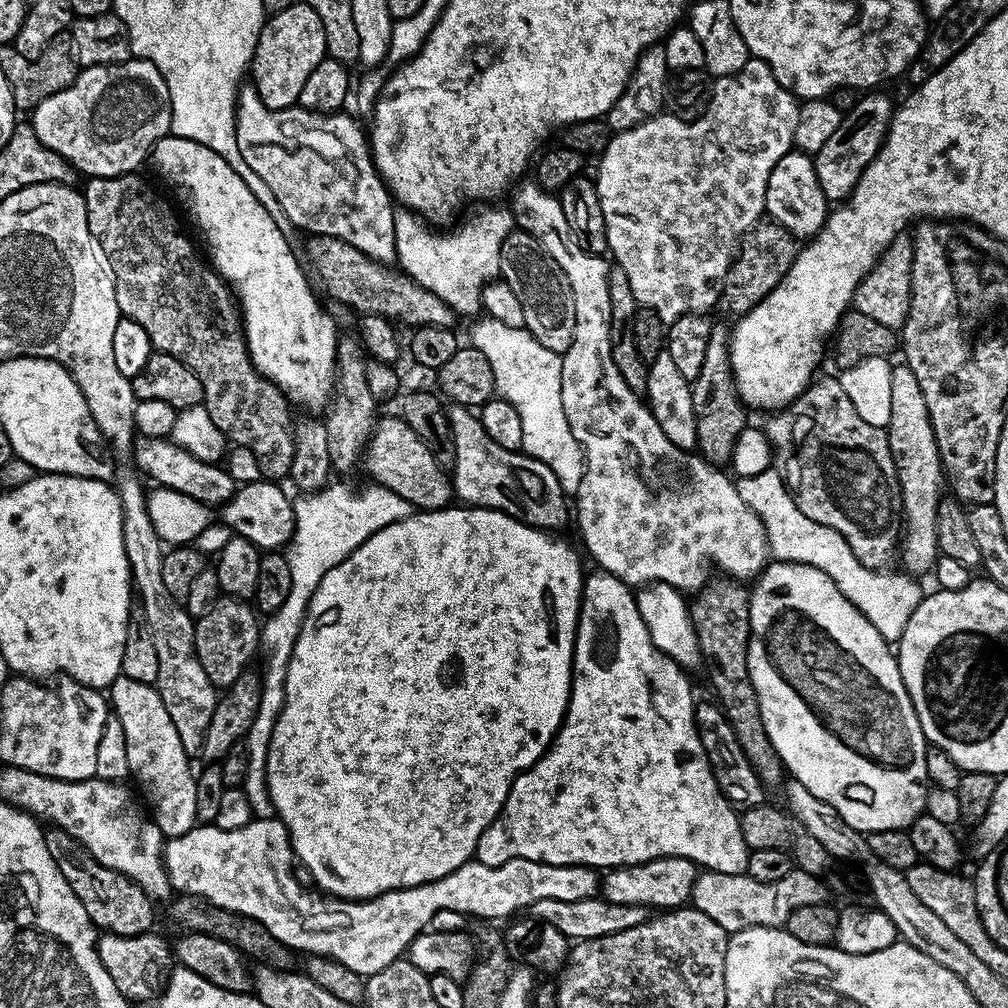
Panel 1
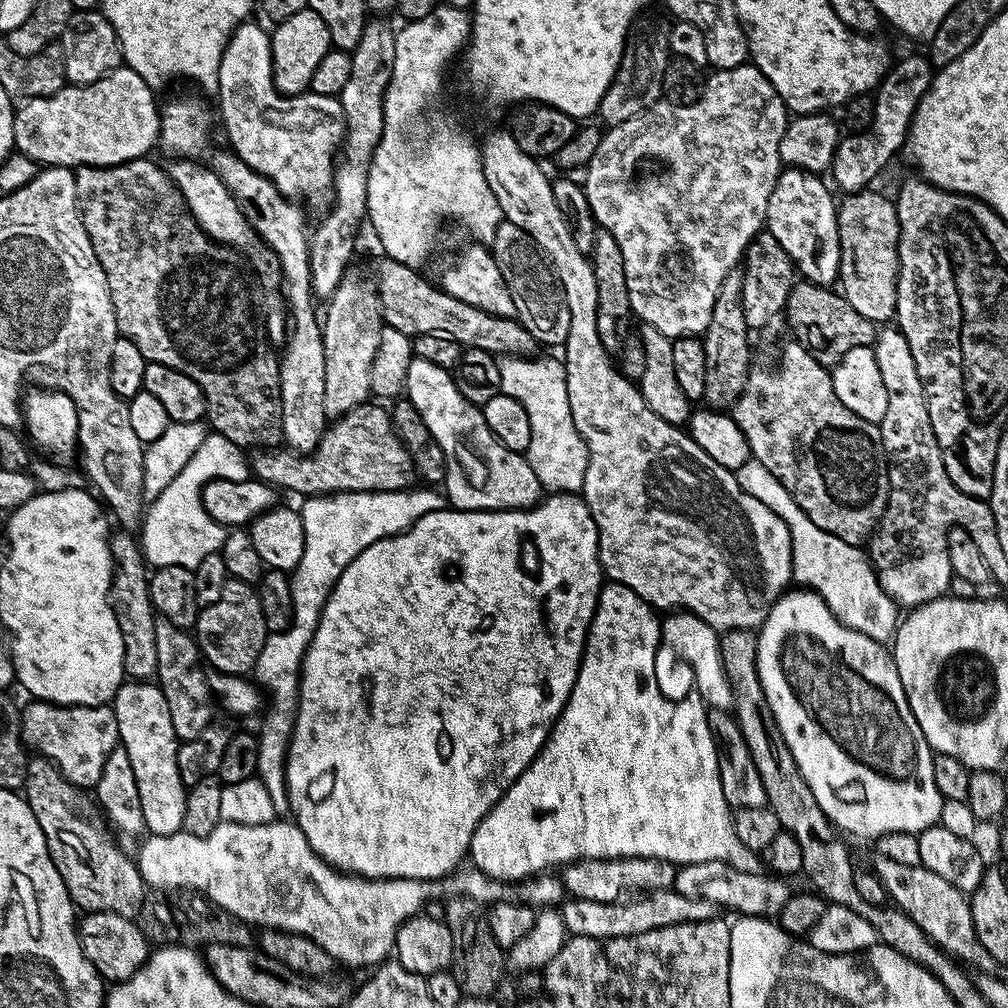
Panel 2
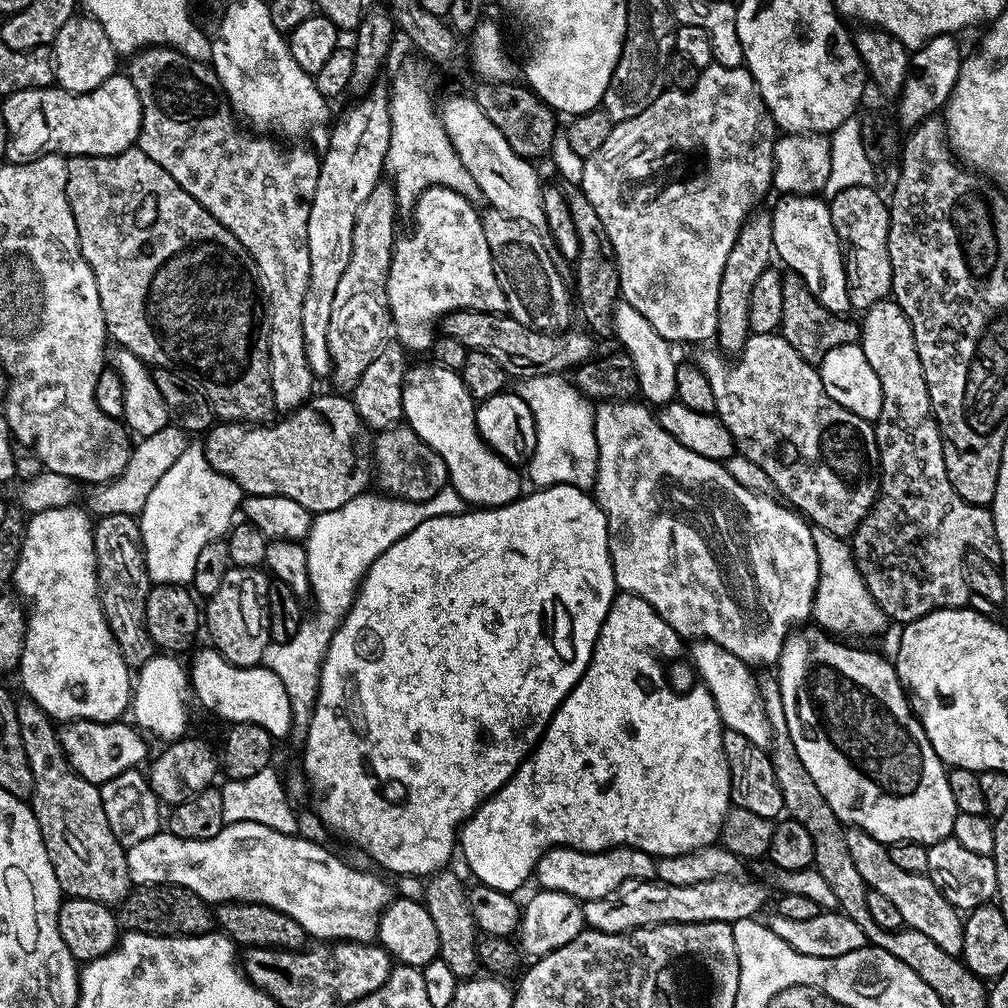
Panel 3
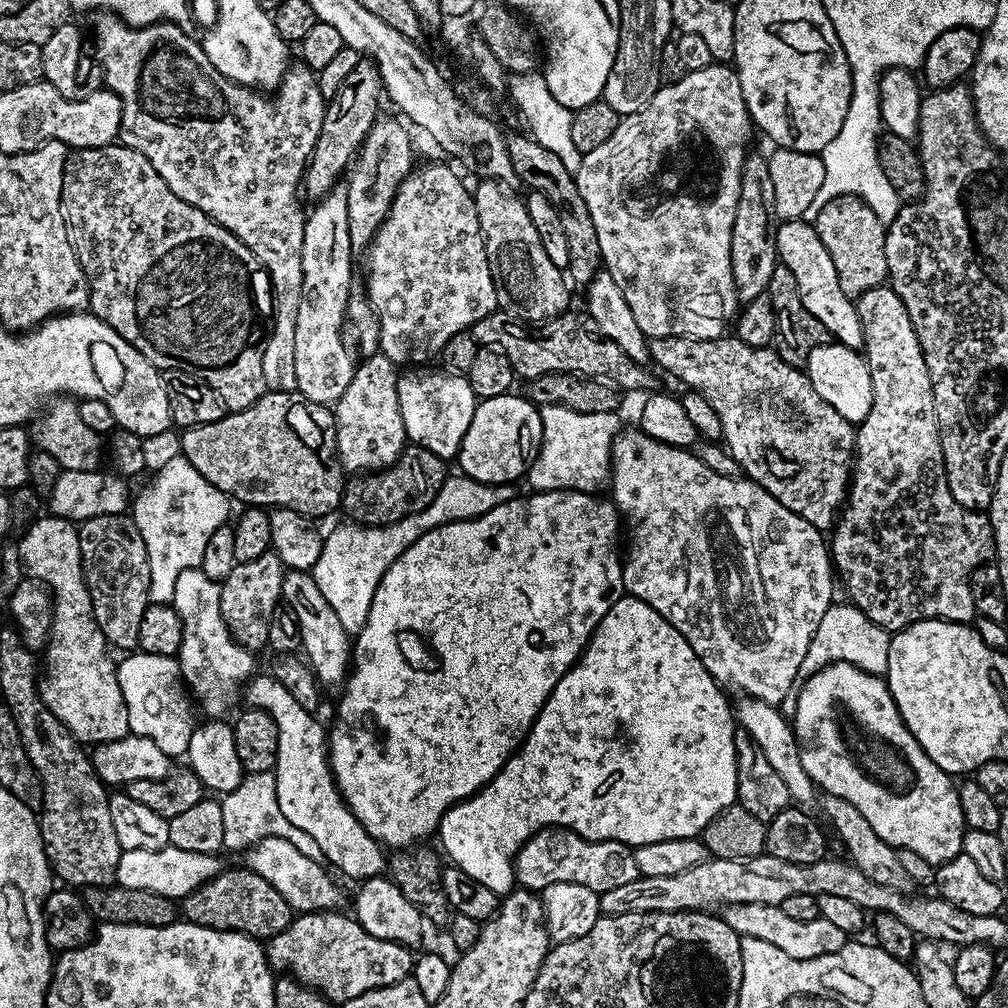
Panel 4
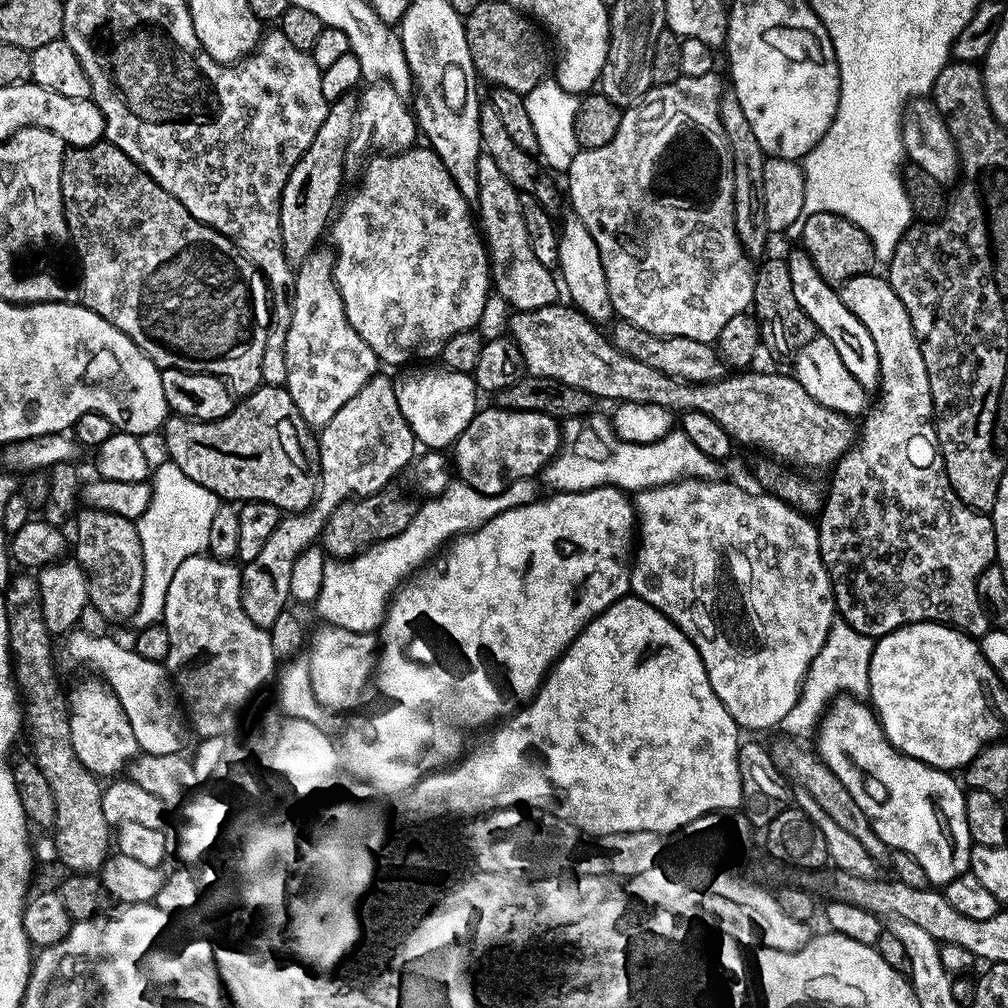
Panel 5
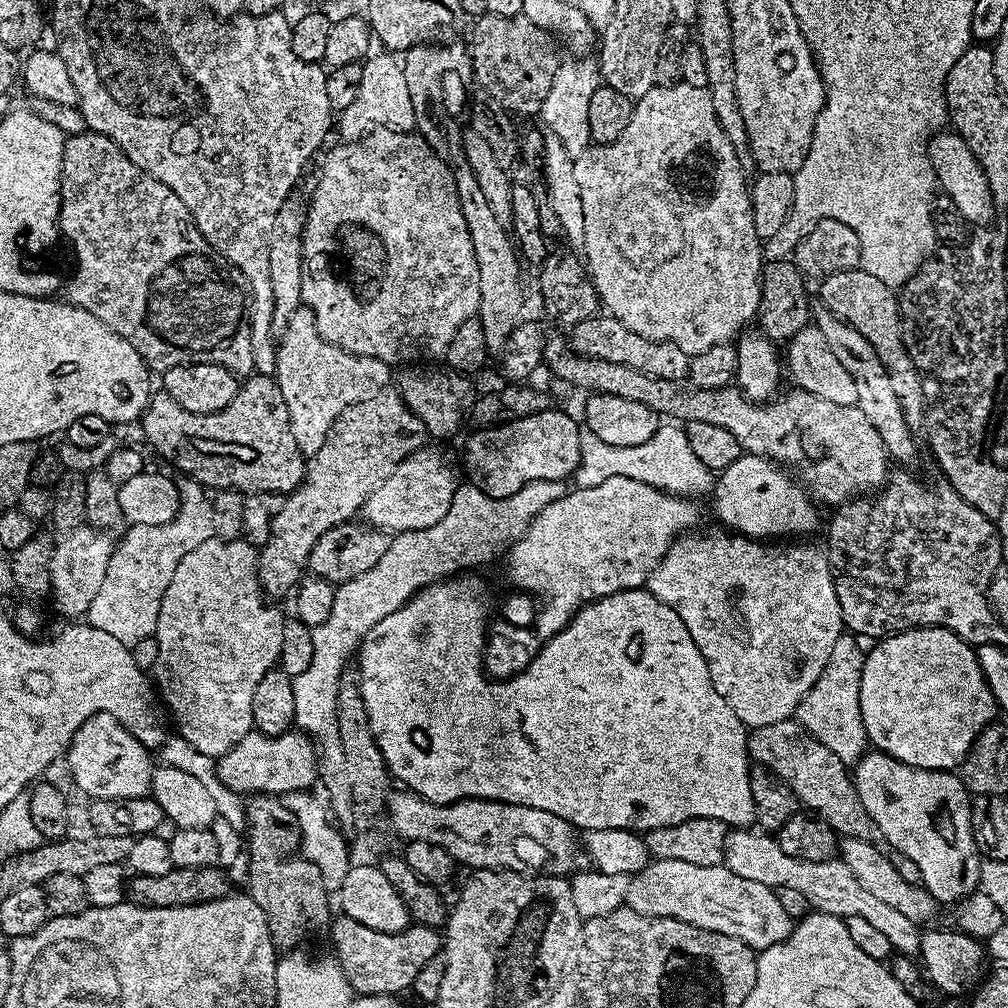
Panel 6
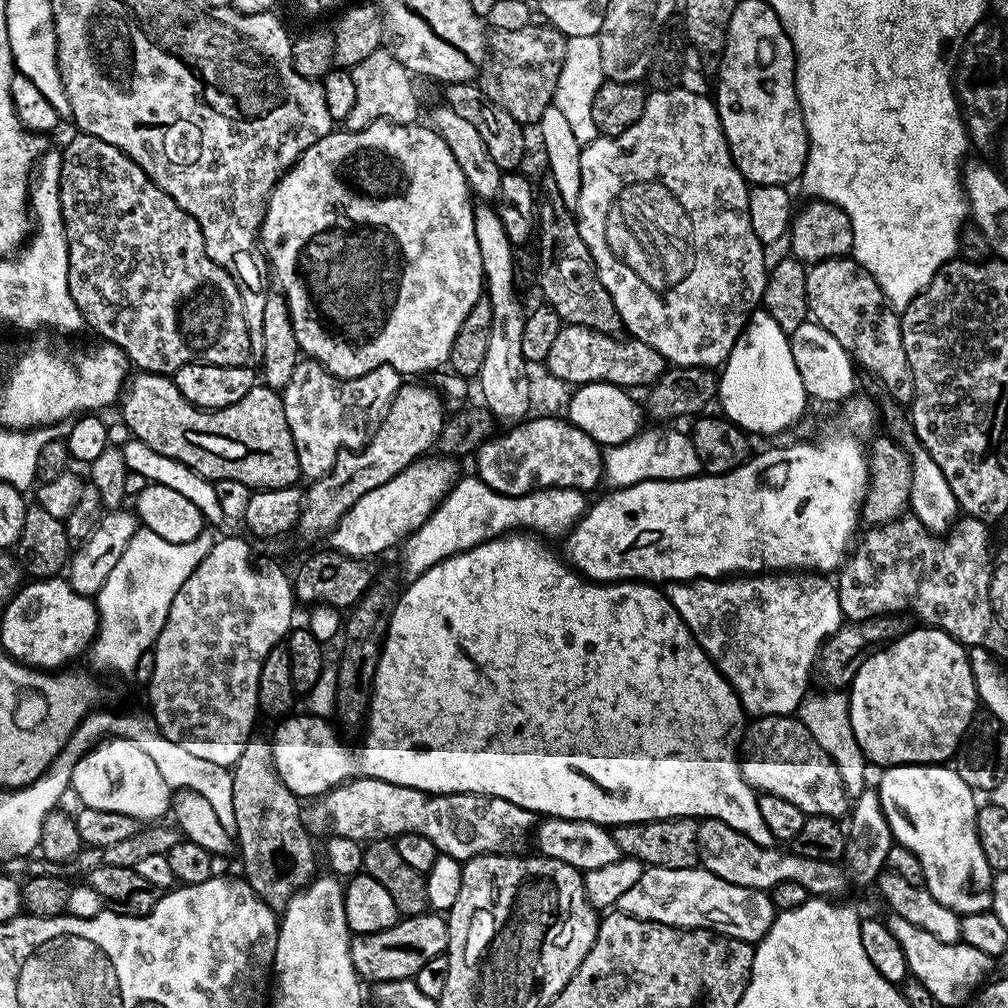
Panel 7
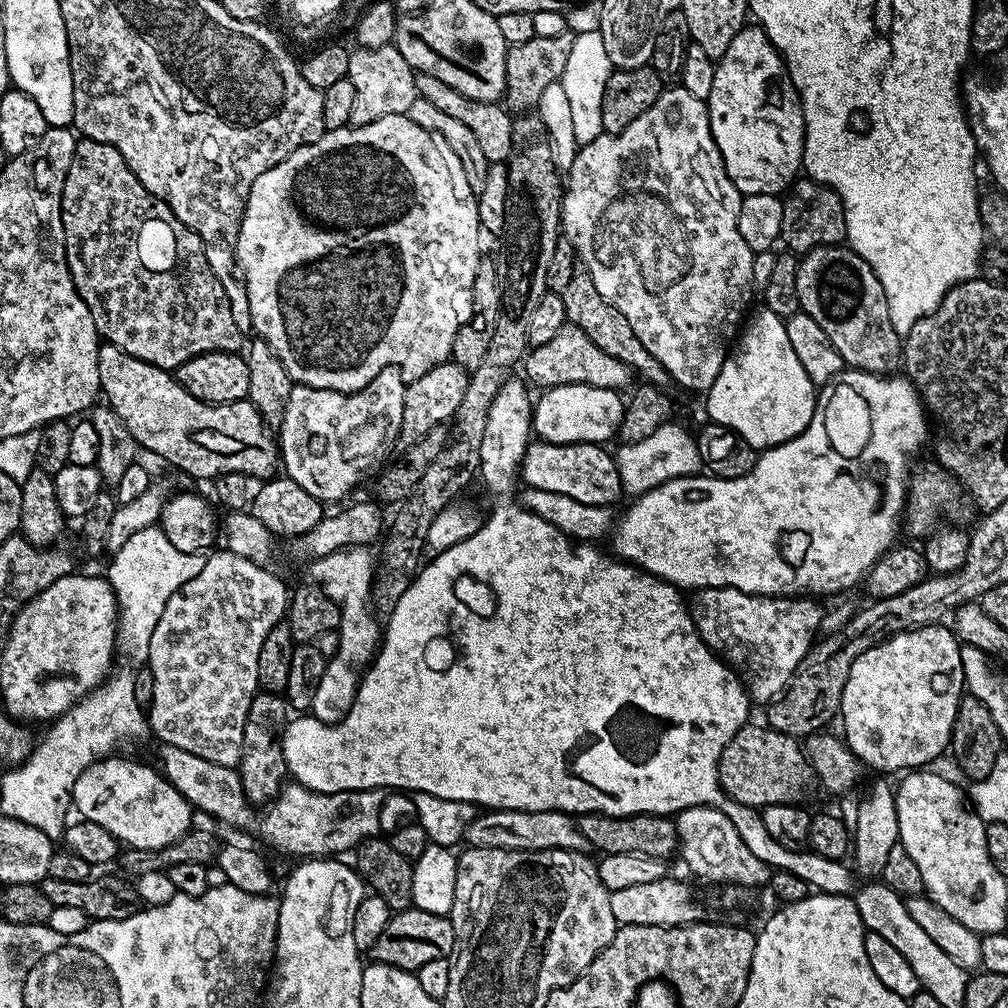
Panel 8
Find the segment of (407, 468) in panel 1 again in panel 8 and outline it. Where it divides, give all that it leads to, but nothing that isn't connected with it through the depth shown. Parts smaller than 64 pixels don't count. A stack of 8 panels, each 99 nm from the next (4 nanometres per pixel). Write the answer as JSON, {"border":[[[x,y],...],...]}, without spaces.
{"border":[[[107,342],[100,346],[98,374],[107,407],[122,418],[137,445],[161,456],[178,471],[208,482],[215,481],[222,472],[268,478],[277,471],[277,441],[247,398],[233,404],[208,404],[187,392],[171,371],[142,362]]]}

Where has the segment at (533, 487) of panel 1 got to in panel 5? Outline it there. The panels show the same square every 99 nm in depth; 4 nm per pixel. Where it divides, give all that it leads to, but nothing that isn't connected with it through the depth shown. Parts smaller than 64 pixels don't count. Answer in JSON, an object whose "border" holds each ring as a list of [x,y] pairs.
{"border":[[[439,371],[408,372],[404,381],[399,381],[396,389],[402,418],[406,418],[417,441],[428,450],[444,450],[447,449],[447,444],[448,447],[455,445],[462,430],[470,426],[478,411],[478,389],[475,379],[466,372]]]}

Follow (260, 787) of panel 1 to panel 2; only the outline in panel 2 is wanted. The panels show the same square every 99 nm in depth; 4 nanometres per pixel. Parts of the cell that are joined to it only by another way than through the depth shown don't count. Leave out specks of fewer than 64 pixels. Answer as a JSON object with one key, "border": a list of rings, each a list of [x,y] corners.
{"border":[[[413,486],[397,492],[333,492],[327,496],[305,499],[303,503],[304,508],[301,507],[299,513],[306,534],[306,546],[302,550],[302,562],[298,562],[290,574],[294,594],[292,624],[286,630],[268,635],[254,669],[255,683],[266,693],[267,703],[268,700],[272,703],[272,709],[265,714],[264,721],[258,727],[258,770],[255,777],[270,794],[275,815],[280,818],[287,817],[290,812],[286,758],[300,697],[301,662],[313,640],[314,630],[332,587],[338,582],[342,570],[346,570],[346,566],[350,566],[350,562],[354,562],[366,546],[405,532],[414,522],[418,522],[418,518],[441,511],[446,500],[435,487]]]}

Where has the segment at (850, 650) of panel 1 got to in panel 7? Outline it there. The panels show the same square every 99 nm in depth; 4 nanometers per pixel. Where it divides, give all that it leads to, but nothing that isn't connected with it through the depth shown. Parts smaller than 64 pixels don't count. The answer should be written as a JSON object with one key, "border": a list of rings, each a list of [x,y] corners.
{"border":[[[894,764],[883,769],[878,783],[882,810],[886,814],[886,822],[890,822],[892,839],[903,848],[911,850],[918,862],[922,862],[924,884],[950,910],[966,914],[978,914],[989,911],[992,907],[992,867],[986,862],[986,854],[982,854],[982,846],[976,833],[977,797],[966,782],[956,772],[955,767],[944,764]]]}

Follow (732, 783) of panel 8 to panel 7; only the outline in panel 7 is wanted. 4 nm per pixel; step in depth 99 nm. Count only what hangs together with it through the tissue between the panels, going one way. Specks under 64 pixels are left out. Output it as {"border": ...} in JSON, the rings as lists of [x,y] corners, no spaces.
{"border":[[[795,715],[753,719],[745,727],[738,755],[742,778],[746,778],[757,793],[786,798],[786,802],[794,802],[805,817],[844,818],[849,815],[850,799],[838,766]]]}

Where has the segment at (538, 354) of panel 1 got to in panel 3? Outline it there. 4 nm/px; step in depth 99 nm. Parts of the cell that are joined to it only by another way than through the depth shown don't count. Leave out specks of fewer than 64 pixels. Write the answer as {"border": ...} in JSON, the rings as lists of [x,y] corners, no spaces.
{"border":[[[563,375],[529,376],[519,381],[518,394],[526,406],[534,414],[536,423],[536,449],[531,460],[526,465],[528,476],[533,480],[537,489],[549,488],[555,484],[569,484],[575,488],[592,490],[596,487],[596,471],[598,470],[598,442],[594,434],[593,405],[585,393],[579,392],[575,383]]]}

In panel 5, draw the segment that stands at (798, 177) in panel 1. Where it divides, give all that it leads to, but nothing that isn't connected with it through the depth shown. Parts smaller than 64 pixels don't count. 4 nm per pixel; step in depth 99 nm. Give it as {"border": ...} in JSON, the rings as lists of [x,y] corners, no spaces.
{"border":[[[797,250],[787,253],[786,259],[794,298],[798,298],[798,306],[802,306],[804,313],[814,322],[817,333],[834,342],[834,350],[838,350],[838,358],[842,358],[846,370],[850,370],[850,374],[858,378],[865,393],[875,393],[880,387],[880,363],[878,346],[874,346],[874,338],[870,338],[870,330],[866,330],[866,326],[862,326],[862,322],[858,322],[858,318],[845,306],[839,291],[828,284],[822,278],[822,274],[818,274],[807,252]]]}

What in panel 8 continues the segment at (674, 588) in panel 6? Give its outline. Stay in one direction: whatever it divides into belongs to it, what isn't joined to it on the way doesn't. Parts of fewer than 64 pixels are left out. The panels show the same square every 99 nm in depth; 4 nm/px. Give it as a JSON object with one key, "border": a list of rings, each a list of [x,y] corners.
{"border":[[[701,588],[690,600],[692,621],[702,639],[708,643],[709,648],[739,676],[748,695],[763,706],[771,705],[783,696],[788,684],[792,680],[796,667],[808,653],[814,643],[824,618],[825,609],[819,608],[817,601],[812,598],[793,598],[791,596],[755,596],[746,594],[742,590],[733,588]]]}

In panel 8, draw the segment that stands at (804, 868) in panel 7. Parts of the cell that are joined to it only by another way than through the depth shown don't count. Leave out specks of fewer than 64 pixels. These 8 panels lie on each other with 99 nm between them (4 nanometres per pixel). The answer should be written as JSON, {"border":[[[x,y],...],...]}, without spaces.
{"border":[[[694,806],[674,817],[676,838],[678,841],[679,859],[684,859],[684,864],[696,876],[704,880],[713,880],[719,886],[735,886],[755,890],[759,884],[767,885],[773,875],[773,869],[768,867],[762,858],[754,858],[750,854],[750,846],[742,842],[742,834],[734,830],[734,822],[730,822],[728,815],[721,808],[707,808]]]}

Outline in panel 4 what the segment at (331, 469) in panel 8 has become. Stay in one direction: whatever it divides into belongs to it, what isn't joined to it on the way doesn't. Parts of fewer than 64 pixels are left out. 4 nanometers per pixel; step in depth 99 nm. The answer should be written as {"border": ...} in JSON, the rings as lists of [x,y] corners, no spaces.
{"border":[[[337,186],[332,189],[332,191],[328,192],[323,196],[322,199],[315,201],[314,207],[316,208],[313,212],[309,211],[307,213],[306,219],[304,221],[304,237],[302,238],[302,298],[298,302],[298,322],[294,326],[294,374],[296,375],[296,386],[301,396],[304,397],[305,400],[309,400],[310,402],[318,402],[319,404],[326,404],[329,406],[335,405],[336,401],[340,399],[341,394],[346,390],[346,386],[350,386],[350,382],[354,378],[354,374],[356,373],[356,365],[358,363],[357,357],[354,355],[352,357],[352,352],[348,349],[348,344],[344,341],[344,328],[346,332],[346,317],[348,315],[348,298],[352,295],[354,291],[354,285],[352,285],[352,255],[354,255],[354,249],[352,243],[350,242],[350,222],[348,221],[348,189],[344,186]]]}

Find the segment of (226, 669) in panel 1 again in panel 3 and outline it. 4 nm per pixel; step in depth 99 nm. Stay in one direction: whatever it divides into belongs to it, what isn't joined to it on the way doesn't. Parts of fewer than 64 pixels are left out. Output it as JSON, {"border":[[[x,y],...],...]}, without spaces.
{"border":[[[229,568],[222,586],[206,600],[206,632],[212,635],[211,643],[235,667],[250,668],[259,665],[264,659],[266,646],[272,643],[270,622],[268,621],[269,577],[260,568]]]}

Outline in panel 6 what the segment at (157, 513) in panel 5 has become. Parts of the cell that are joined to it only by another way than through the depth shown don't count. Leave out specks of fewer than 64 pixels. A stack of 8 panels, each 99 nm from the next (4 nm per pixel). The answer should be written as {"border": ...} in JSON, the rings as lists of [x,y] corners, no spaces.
{"border":[[[191,478],[181,479],[178,489],[180,510],[170,523],[162,526],[134,524],[123,533],[123,535],[125,534],[124,541],[121,544],[119,541],[110,558],[110,566],[106,566],[106,582],[102,582],[101,588],[98,589],[98,595],[94,597],[94,602],[90,604],[86,615],[87,623],[93,624],[98,630],[106,630],[106,634],[118,638],[118,642],[123,644],[129,646],[137,644],[142,642],[142,638],[155,633],[158,610],[162,606],[166,586],[170,586],[170,578],[174,578],[174,570],[178,570],[178,562],[182,562],[182,558],[186,554],[190,554],[190,550],[194,550],[194,546],[202,546],[202,542],[213,539],[212,501],[209,493]]]}

